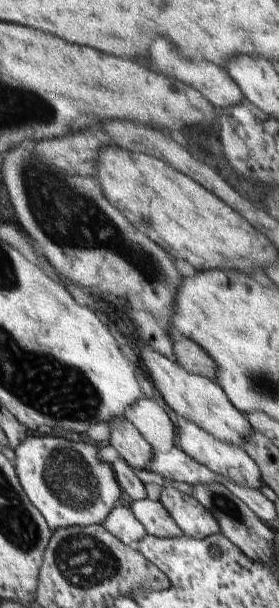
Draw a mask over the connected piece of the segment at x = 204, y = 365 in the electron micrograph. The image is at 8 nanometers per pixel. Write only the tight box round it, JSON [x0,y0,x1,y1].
[174,337,218,380]

